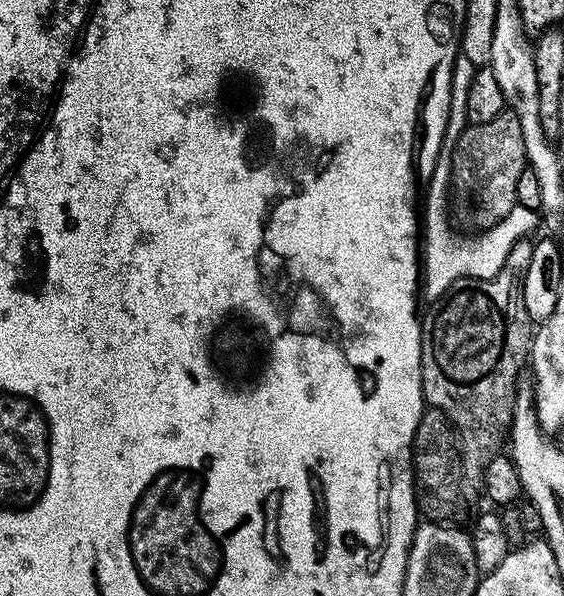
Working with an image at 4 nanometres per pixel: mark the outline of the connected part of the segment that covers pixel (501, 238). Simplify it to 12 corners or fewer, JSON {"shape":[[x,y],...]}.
{"shape":[[458,53],[447,124],[423,194],[423,294],[490,278],[539,226],[516,206],[488,230],[456,234],[451,156],[469,125],[478,67]]}

